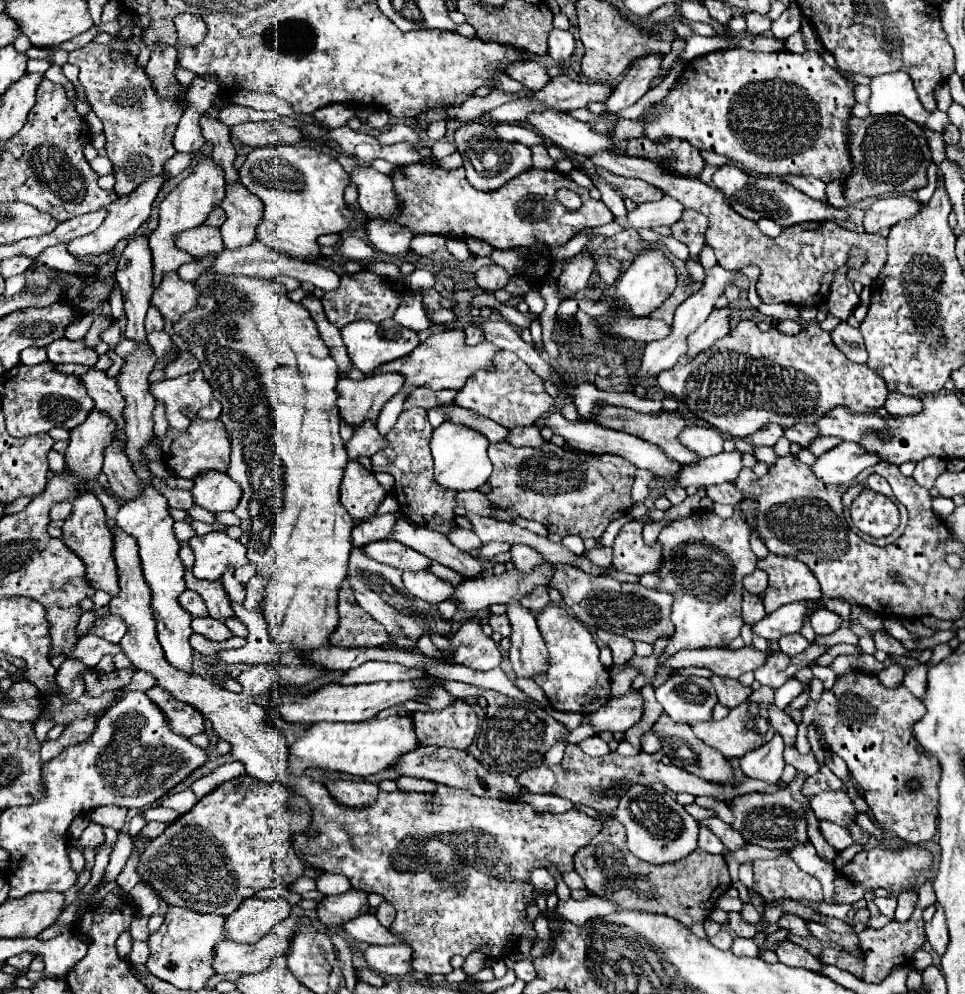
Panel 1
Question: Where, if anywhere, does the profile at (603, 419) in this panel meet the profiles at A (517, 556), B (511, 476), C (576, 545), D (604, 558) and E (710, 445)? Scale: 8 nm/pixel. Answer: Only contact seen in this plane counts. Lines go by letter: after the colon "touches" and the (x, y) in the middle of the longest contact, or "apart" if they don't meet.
A: apart
B: apart
C: apart
D: apart
E: touches (685, 445)

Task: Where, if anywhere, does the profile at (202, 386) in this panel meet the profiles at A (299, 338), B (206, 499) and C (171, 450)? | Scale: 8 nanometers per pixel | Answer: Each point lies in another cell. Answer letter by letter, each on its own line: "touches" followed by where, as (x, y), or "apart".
A: touches (207, 381)
B: apart
C: touches (188, 419)

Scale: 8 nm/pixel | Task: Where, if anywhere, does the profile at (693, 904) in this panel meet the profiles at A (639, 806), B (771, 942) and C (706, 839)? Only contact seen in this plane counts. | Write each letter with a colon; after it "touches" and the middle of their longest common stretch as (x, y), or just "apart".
A: touches (642, 859)
B: apart
C: touches (708, 851)

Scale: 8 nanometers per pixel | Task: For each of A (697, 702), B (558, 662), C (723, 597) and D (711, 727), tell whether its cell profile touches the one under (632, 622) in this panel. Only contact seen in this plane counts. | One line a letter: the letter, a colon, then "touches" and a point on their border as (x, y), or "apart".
A: apart
B: touches (575, 616)
C: touches (671, 609)
D: apart

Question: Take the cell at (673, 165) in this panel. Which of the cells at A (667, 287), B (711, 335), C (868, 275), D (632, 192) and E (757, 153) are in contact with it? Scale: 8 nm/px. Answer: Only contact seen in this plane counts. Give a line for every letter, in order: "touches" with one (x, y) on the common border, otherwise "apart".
A: apart
B: apart
C: touches (660, 165)
D: apart
E: touches (674, 137)

